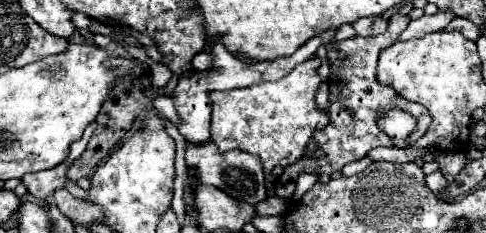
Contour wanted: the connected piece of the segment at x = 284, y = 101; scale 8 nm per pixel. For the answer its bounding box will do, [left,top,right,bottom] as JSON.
[211,56,329,174]

